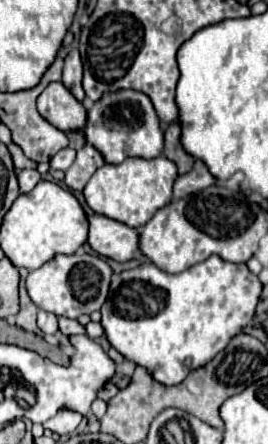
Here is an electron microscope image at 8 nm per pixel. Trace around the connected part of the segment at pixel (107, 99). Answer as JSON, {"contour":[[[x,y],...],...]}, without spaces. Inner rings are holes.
{"contour":[[[137,90],[107,92],[101,100],[89,106],[85,136],[109,164],[121,164],[129,156],[157,158],[163,152],[163,130],[151,100]]]}

